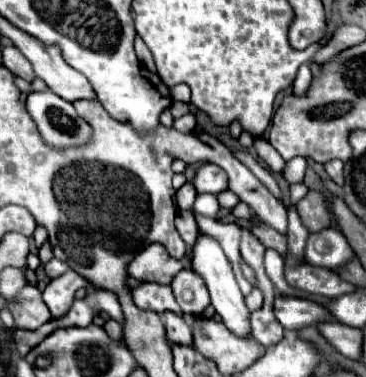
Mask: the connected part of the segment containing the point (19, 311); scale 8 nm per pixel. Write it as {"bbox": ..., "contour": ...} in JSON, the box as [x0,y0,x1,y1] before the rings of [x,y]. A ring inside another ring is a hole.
{"bbox":[16,287,50,329],"contour":[[[24,287],[16,295],[16,327],[20,329],[38,329],[50,321],[50,311],[40,299],[38,287]]]}

